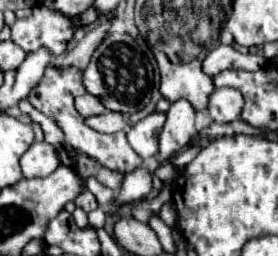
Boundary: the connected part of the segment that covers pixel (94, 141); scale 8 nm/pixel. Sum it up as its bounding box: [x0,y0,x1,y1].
[29,65,143,173]

